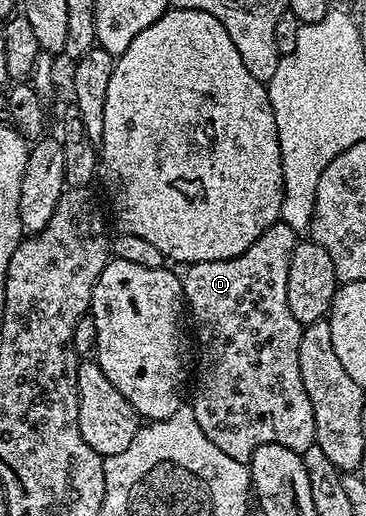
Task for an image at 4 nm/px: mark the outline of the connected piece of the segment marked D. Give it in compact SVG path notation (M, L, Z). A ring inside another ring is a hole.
M278 222L263 230L241 256L191 264L183 281L187 312L197 323L197 340L201 343L197 385L191 401L195 422L199 422L199 430L223 454L240 464L248 465L259 446L278 444L303 454L315 442L315 414L307 390L303 390L303 374L299 374L299 338L303 326L291 314L291 306L287 306L287 274L291 270L291 254L298 243L298 232Z

